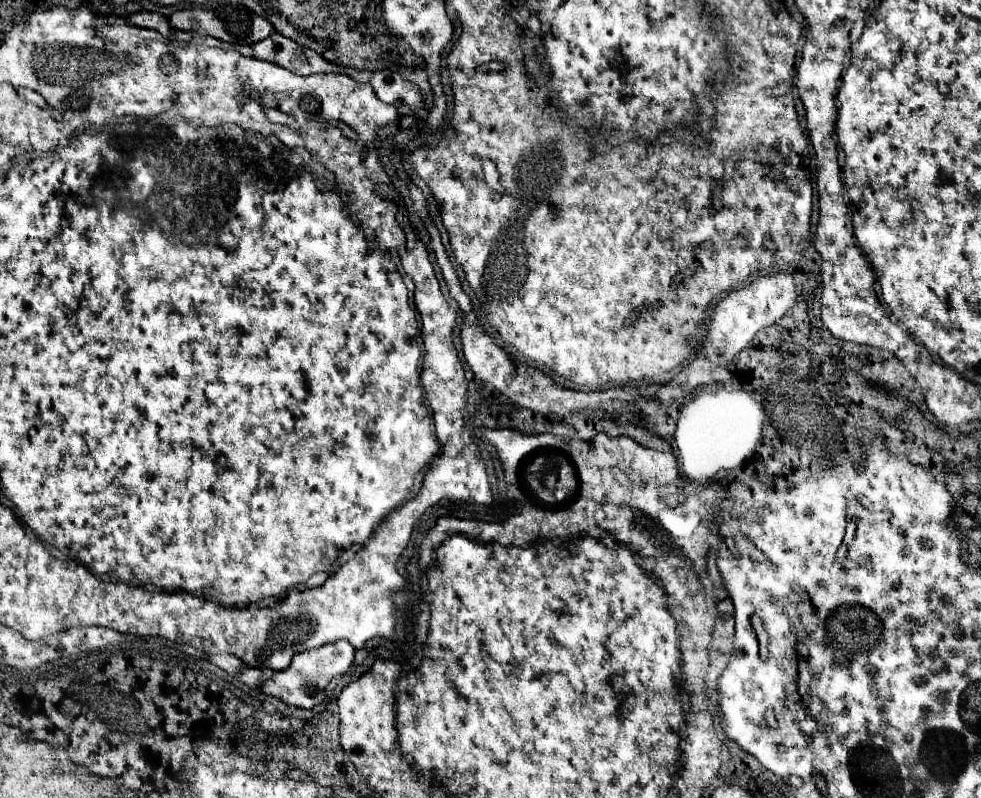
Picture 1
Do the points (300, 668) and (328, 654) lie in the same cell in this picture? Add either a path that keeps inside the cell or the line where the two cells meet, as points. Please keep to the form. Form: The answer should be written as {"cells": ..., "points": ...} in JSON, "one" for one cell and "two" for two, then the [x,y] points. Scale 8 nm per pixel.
{"cells":"one","points":[[313,659]]}

